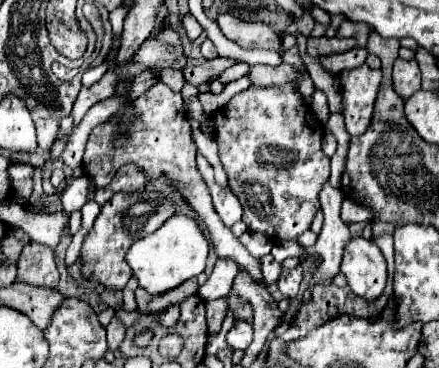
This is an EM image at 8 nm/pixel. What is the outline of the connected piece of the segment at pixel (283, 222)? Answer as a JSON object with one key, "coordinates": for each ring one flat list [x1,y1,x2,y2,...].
{"coordinates":[[296,83,280,87,250,87,230,99,228,105,214,113,218,155,232,185,232,193,244,207,242,221,250,231,264,233,276,241,298,241,310,229,312,219,320,207,318,195,330,179,330,159,322,151,324,125,312,115,304,103]]}

